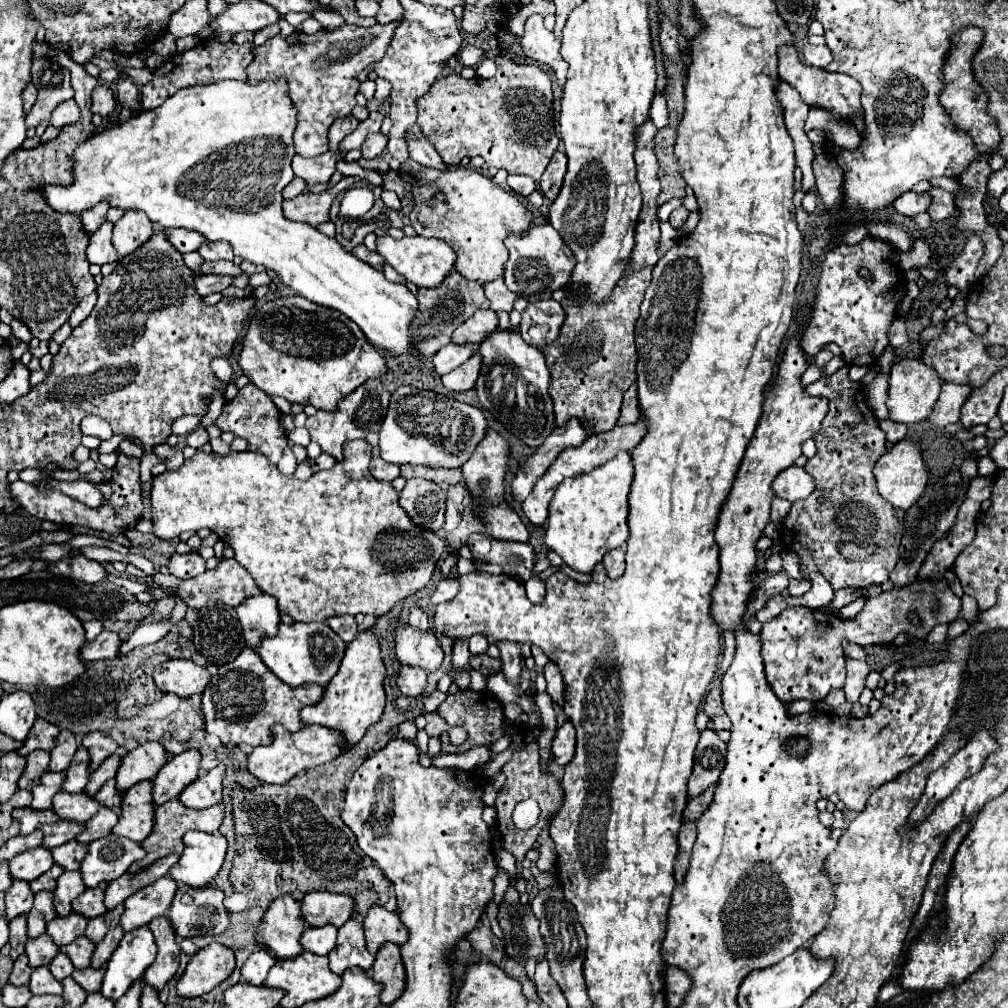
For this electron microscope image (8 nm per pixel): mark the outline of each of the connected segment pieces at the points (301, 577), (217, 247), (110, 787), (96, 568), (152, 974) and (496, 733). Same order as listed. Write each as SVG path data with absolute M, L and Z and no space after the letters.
M350 440L344 444L344 462L300 482L294 476L282 476L260 452L246 450L218 456L198 450L178 470L154 476L154 534L178 538L186 530L212 530L234 548L234 558L254 576L258 586L278 600L280 614L288 614L296 622L324 622L332 616L356 616L358 612L378 618L428 584L438 560L448 550L448 542L438 532L416 526L408 518L390 482L372 478L368 472L370 452L372 446L366 440Z
M204 242L200 248L198 248L198 254L204 258L204 260L232 260L234 254L232 254L232 246L228 246L228 242Z
M112 778L112 780L108 780L106 784L104 784L104 788L94 796L98 802L102 802L104 806L108 806L110 810L114 810L118 816L120 816L120 802L122 802L122 794L118 792L118 788L116 788L116 784L114 784L116 780Z
M66 556L60 562L48 564L48 570L60 576L68 576L72 580L80 580L86 584L94 584L94 582L102 582L108 576L108 570L96 562L96 560L88 560L86 556Z
M166 916L154 918L150 924L152 934L156 938L158 956L152 962L152 966L144 972L146 984L150 984L156 990L162 990L164 984L176 974L178 970L178 958L180 958L180 946L176 940L176 932L172 930L172 922L168 922Z
M464 690L464 692L458 692L458 694L454 694L454 696L448 696L448 698L440 704L438 714L448 722L448 726L462 726L462 728L468 732L466 742L460 744L460 746L454 746L454 744L450 742L448 732L442 732L442 734L440 734L440 740L442 740L442 752L456 754L456 752L466 752L466 750L470 750L470 748L476 746L476 744L490 746L492 742L496 742L500 736L506 734L506 718L504 718L502 704L500 704L496 698L488 696L486 692Z

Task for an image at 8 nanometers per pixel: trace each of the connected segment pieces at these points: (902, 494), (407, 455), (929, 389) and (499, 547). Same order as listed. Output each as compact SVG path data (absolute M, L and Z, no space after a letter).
M908 438L888 446L888 450L882 454L882 458L874 466L874 476L876 476L880 496L888 500L894 508L900 508L900 510L908 510L920 498L920 494L924 492L928 484L928 472L924 468L922 454L916 448L916 444Z
M400 386L390 396L390 410L380 430L380 456L394 464L422 464L430 468L462 468L486 436L488 422L480 408L432 390Z
M902 358L900 362L896 362L892 366L890 388L888 388L890 420L914 424L928 418L940 396L940 386L942 386L942 380L938 378L938 374L930 366L926 366L920 358Z
M472 534L468 540L468 546L472 548L478 540L490 540L490 552L488 554L476 554L474 558L480 558L484 562L500 564L504 574L510 578L516 578L520 582L528 582L530 578L540 578L540 574L534 572L536 562L536 550L532 544L520 544L520 542L500 542L486 534Z

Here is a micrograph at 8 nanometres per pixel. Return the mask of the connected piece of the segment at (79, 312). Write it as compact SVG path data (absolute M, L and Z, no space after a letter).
M96 292L94 294L90 294L90 296L86 296L80 304L78 304L78 308L70 314L70 320L68 320L68 324L72 326L72 328L76 328L90 312L92 312L92 308L94 308L94 304L96 304Z

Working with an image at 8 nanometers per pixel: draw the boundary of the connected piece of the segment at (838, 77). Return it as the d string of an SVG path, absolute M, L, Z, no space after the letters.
M794 46L780 48L778 74L780 74L780 80L784 80L792 88L796 88L800 98L810 108L824 108L824 110L828 110L830 114L834 114L834 116L838 116L842 120L852 120L854 114L862 114L860 84L856 80L852 80L850 76L846 76L846 74L836 74L836 72L828 72L824 68L812 68L812 66L802 64Z

